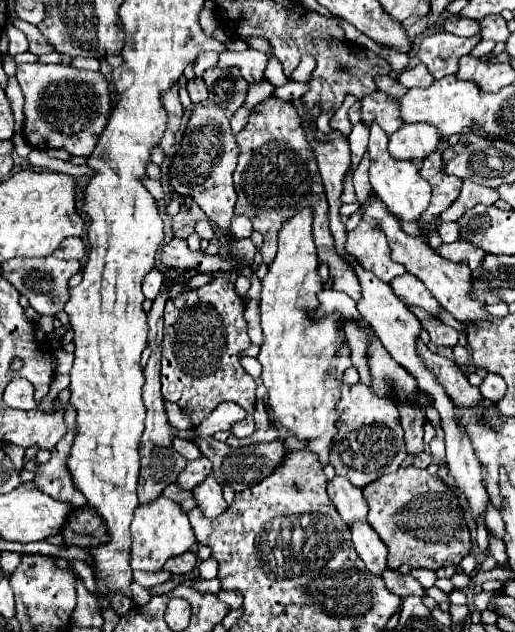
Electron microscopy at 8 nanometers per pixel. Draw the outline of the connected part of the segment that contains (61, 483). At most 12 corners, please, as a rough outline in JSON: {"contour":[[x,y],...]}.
{"contour":[[78,428],[56,444],[50,462],[38,466],[36,486],[48,496],[80,508],[66,460]]}

